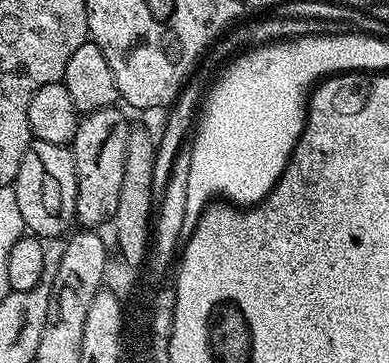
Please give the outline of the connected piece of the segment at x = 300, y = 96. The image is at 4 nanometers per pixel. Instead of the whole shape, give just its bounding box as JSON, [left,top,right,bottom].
[182,38,315,240]

